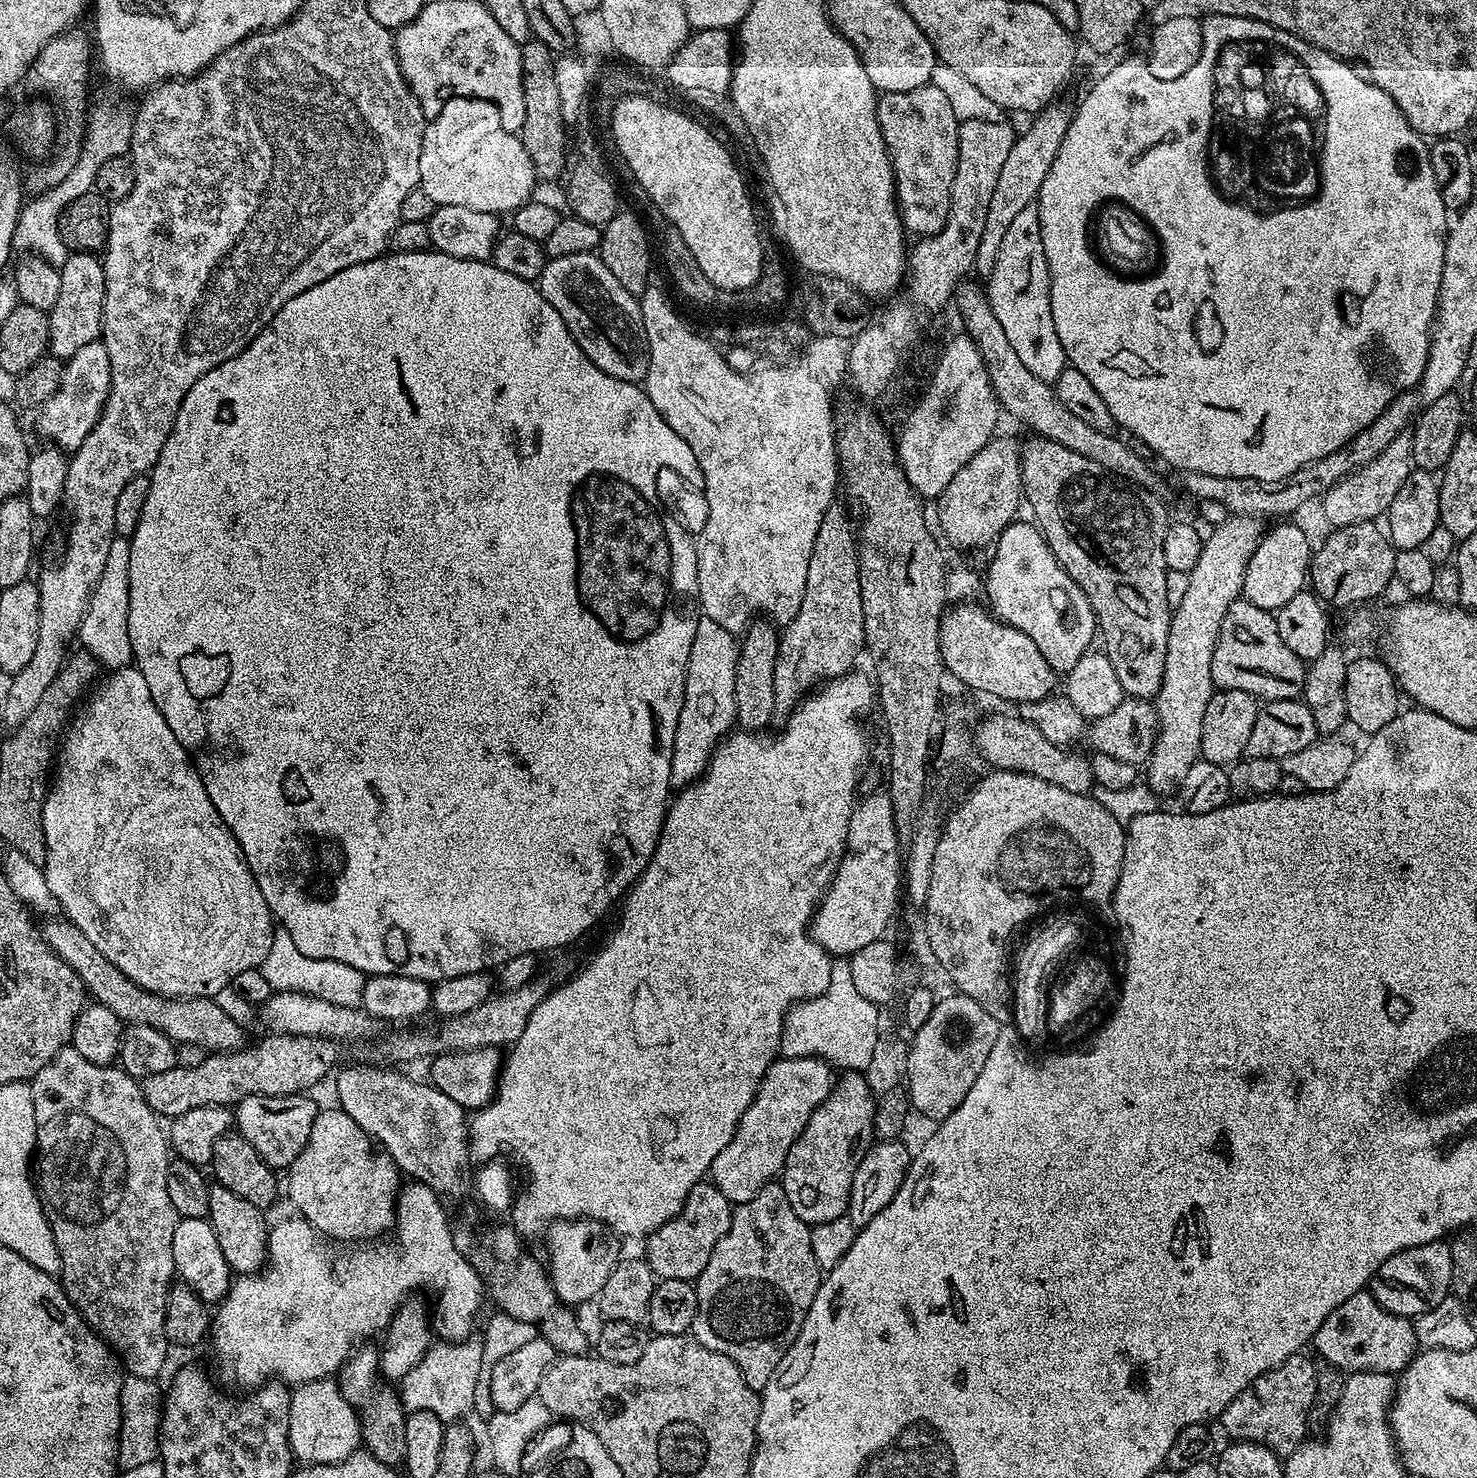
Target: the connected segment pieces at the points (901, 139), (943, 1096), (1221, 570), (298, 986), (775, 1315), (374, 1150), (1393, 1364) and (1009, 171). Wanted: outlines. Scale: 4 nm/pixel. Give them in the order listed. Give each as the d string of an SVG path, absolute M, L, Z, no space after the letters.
M932 83L905 92L883 93L876 102L876 117L888 147L888 157L892 160L900 220L905 226L912 227L913 224L924 236L933 236L942 230L942 226L946 226L946 218L950 218L950 190L954 186L958 166L958 130L961 121L956 119L949 99Z
M951 994L943 1000L937 999L934 1010L930 1010L930 1018L911 1037L912 1049L908 1052L908 1064L906 1060L906 1091L911 1107L916 1108L931 1122L939 1122L947 1118L951 1112L958 1110L962 1098L970 1094L970 1086L974 1086L978 1074L982 1074L982 1066L991 1060L994 1050L994 1038L998 1038L1000 1024L974 998Z
M1229 515L1226 522L1215 525L1212 533L1204 536L1198 566L1188 573L1189 586L1182 602L1172 613L1170 638L1166 638L1166 670L1162 686L1154 697L1160 732L1146 765L1146 783L1157 794L1175 793L1190 766L1201 759L1202 718L1214 691L1212 659L1222 618L1235 600L1241 599L1246 578L1246 566L1266 531L1265 521L1259 516Z
M282 927L273 931L270 954L261 962L259 969L262 974L266 974L266 982L270 982L270 986L277 992L301 992L340 1007L359 1009L362 1005L366 973L342 962L306 958L306 954L294 946L294 938L290 938L290 934L286 934Z
M770 1183L758 1190L750 1202L733 1207L730 1230L722 1234L718 1246L714 1246L714 1254L710 1254L710 1262L706 1262L706 1270L694 1281L698 1311L691 1335L702 1346L726 1354L726 1358L742 1370L746 1386L762 1390L766 1382L770 1382L770 1374L778 1370L778 1362L782 1362L786 1350L794 1346L794 1338L798 1338L802 1322L806 1322L814 1294L818 1294L822 1269L814 1258L814 1246L810 1246L811 1233L811 1227L794 1214L783 1183Z
M339 1106L317 1111L310 1138L296 1161L287 1169L288 1196L297 1208L299 1215L307 1220L321 1237L348 1242L372 1242L384 1231L391 1229L396 1222L396 1202L402 1187L402 1173L390 1154L377 1146L372 1137L350 1118Z
M1365 1290L1346 1298L1338 1310L1318 1326L1316 1335L1310 1341L1316 1347L1319 1358L1325 1364L1333 1364L1345 1373L1387 1372L1399 1374L1408 1367L1412 1357L1417 1355L1416 1325L1409 1317L1392 1314Z
M1053 102L1031 117L1032 125L1017 135L1002 166L1002 174L998 174L998 183L995 184L994 195L990 198L990 214L986 214L986 227L982 229L982 242L978 242L974 265L975 275L978 274L981 278L991 276L994 262L998 258L998 246L1002 246L1002 238L1006 235L1007 228L1014 223L1014 218L1020 211L1036 203L1042 190L1042 182L1046 182L1046 174L1050 174L1054 158L1058 158L1062 138L1066 138L1066 130L1074 115L1071 107L1068 109L1060 103Z

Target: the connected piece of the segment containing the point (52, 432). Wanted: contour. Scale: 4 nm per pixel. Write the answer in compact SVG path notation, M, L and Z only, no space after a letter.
M100 340L90 342L90 346L82 346L78 354L74 354L64 365L64 377L59 390L51 398L41 404L38 409L36 424L40 432L48 440L53 440L60 448L75 450L86 442L86 434L94 430L98 418L104 409L104 403L110 390L110 354L106 354L106 346Z

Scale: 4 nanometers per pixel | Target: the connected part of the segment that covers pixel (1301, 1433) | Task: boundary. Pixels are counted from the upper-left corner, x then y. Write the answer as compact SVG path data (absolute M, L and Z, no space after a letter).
M1297 1354L1286 1358L1286 1362L1274 1370L1254 1378L1254 1382L1250 1382L1242 1394L1231 1400L1218 1417L1218 1424L1224 1427L1228 1438L1261 1444L1281 1458L1286 1458L1304 1443L1310 1431L1308 1415L1316 1401L1317 1369L1317 1365L1311 1364L1306 1357Z

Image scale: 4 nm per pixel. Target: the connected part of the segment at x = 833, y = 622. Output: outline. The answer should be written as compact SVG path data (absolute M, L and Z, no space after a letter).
M833 502L826 510L818 538L814 538L802 606L794 622L783 629L780 638L778 662L774 662L774 710L777 717L791 716L813 690L829 680L847 676L857 667L856 659L864 651L858 536L845 505Z

